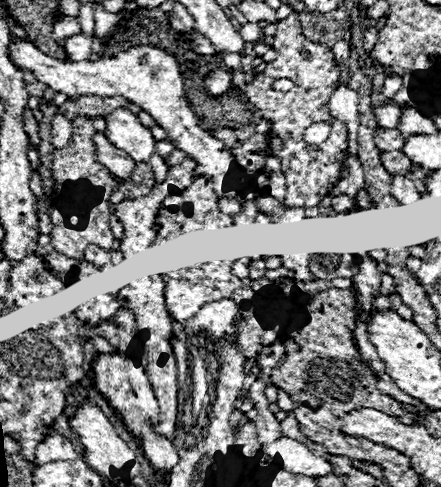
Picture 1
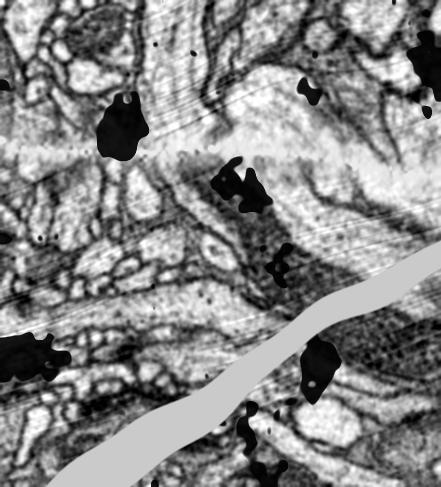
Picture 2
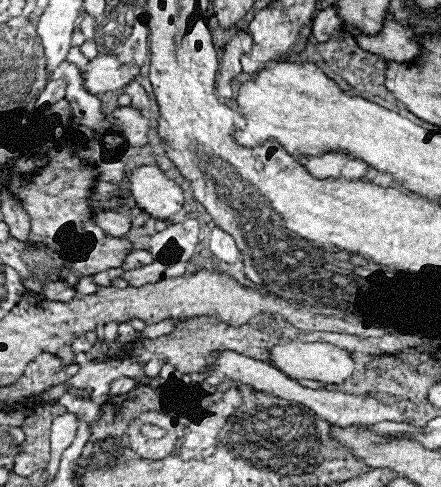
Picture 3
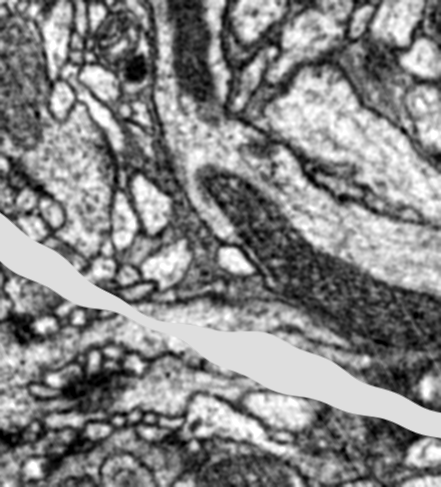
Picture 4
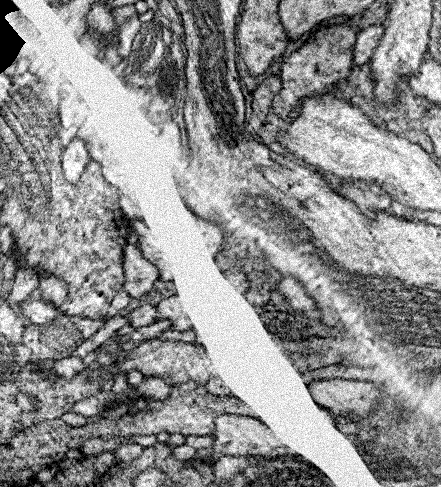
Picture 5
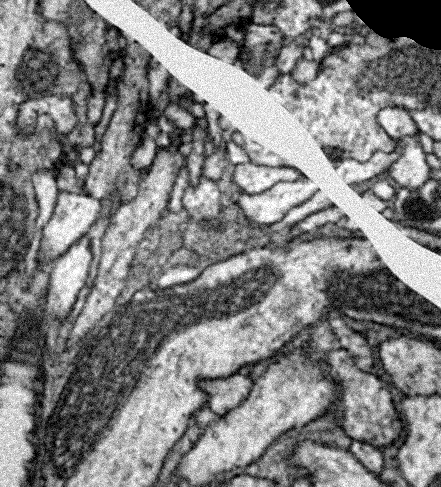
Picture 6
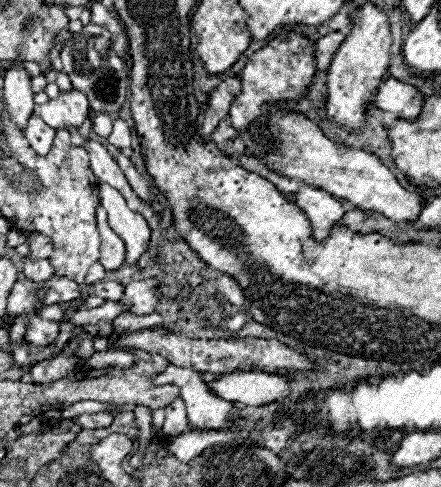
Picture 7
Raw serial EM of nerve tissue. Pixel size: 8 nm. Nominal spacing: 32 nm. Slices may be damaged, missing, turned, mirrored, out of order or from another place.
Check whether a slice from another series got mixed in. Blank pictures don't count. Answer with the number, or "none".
1

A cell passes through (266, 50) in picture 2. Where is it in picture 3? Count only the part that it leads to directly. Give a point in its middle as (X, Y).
(275, 31)

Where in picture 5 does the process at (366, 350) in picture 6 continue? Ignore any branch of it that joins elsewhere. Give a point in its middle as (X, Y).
(262, 99)

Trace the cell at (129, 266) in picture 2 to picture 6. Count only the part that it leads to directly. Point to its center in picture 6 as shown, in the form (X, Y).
(212, 168)

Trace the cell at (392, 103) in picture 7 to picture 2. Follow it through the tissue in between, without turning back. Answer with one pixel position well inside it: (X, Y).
(399, 68)

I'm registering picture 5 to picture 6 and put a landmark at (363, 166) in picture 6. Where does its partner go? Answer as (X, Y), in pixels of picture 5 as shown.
(124, 189)

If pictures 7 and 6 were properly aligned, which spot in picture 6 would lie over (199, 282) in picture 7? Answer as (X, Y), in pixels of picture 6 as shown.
(196, 254)

